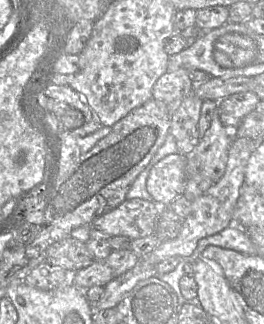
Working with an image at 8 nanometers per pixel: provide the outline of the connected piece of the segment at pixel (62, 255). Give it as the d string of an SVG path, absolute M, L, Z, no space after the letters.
M68 237L51 244L45 252L45 261L70 273L88 267L95 260L86 244Z

